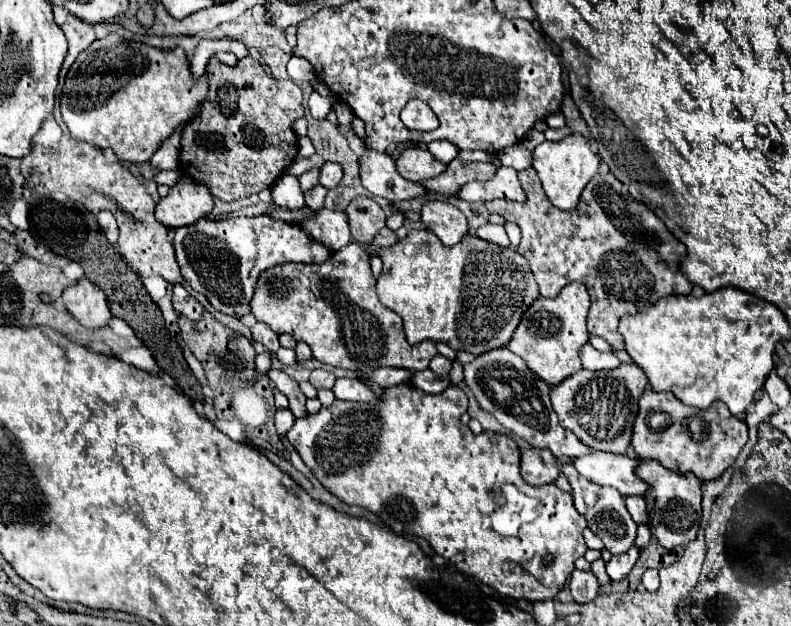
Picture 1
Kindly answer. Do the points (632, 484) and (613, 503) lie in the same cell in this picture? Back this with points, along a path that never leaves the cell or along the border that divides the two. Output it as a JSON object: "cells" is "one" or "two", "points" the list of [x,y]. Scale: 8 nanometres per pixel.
{"cells":"two","points":[[571,461],[576,466],[576,469],[588,481],[592,481],[592,483],[595,483],[596,485],[613,487],[621,493],[621,496],[624,497]]}

